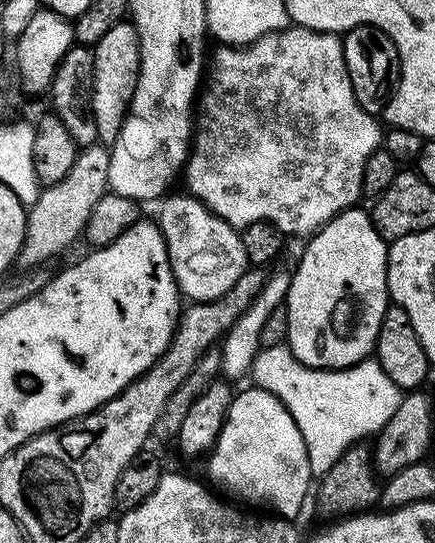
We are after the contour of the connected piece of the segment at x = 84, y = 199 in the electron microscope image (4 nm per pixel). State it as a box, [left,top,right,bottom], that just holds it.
[16,144,110,268]

